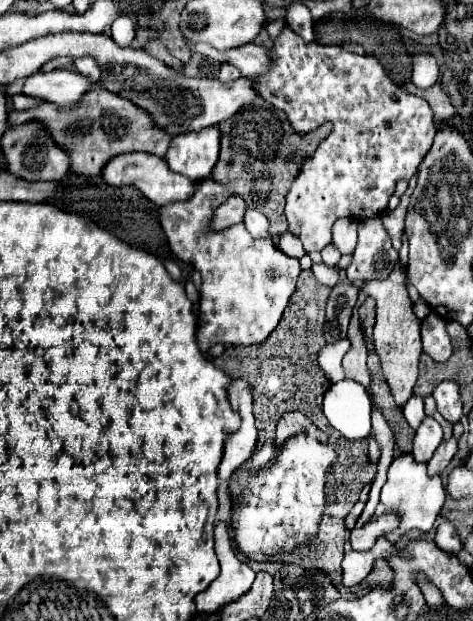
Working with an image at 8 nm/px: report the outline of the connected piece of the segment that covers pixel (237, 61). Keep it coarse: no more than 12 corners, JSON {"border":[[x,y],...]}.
{"border":[[187,43],[189,51],[235,65],[243,77],[263,73],[269,51],[255,43],[217,51],[207,43]]}

